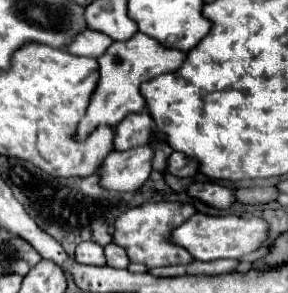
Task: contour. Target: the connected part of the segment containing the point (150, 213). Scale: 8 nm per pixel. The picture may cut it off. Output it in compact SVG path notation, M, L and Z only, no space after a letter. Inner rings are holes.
M142 203L126 213L122 213L122 217L118 217L118 221L114 221L114 233L112 233L112 241L116 245L120 245L132 263L142 263L148 269L154 267L166 267L166 265L186 265L192 261L192 257L188 255L188 251L172 245L168 241L168 233L182 225L188 217L192 217L196 213L196 209L190 203Z

